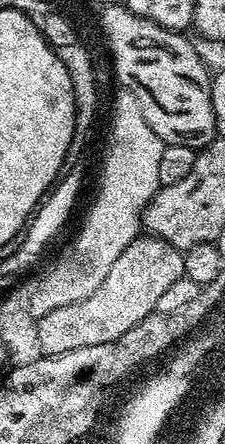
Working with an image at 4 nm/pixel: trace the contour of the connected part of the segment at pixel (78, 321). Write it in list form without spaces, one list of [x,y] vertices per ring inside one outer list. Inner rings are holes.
[[[145,235],[145,253],[137,251],[137,265],[133,265],[133,275],[113,275],[107,271],[107,279],[87,299],[77,305],[56,309],[40,318],[37,324],[37,345],[47,357],[63,355],[79,347],[95,347],[120,341],[123,335],[155,313],[159,299],[167,292],[167,287],[185,276],[185,254],[171,243],[159,243],[159,237]]]

